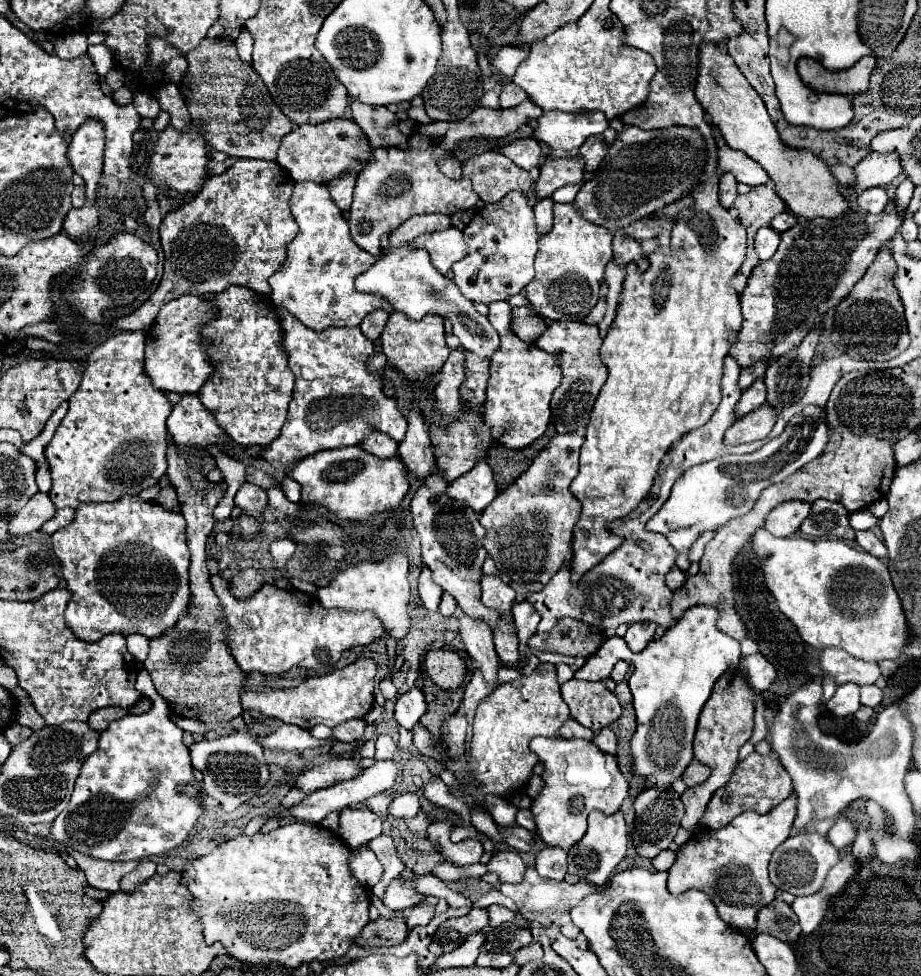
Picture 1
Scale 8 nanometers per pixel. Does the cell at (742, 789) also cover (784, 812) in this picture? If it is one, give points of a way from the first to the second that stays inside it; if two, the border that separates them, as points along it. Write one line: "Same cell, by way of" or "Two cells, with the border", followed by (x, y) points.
Two cells, with the border (699, 825), (707, 829), (721, 829), (721, 827), (728, 825), (735, 817), (747, 811), (764, 815), (793, 794)

